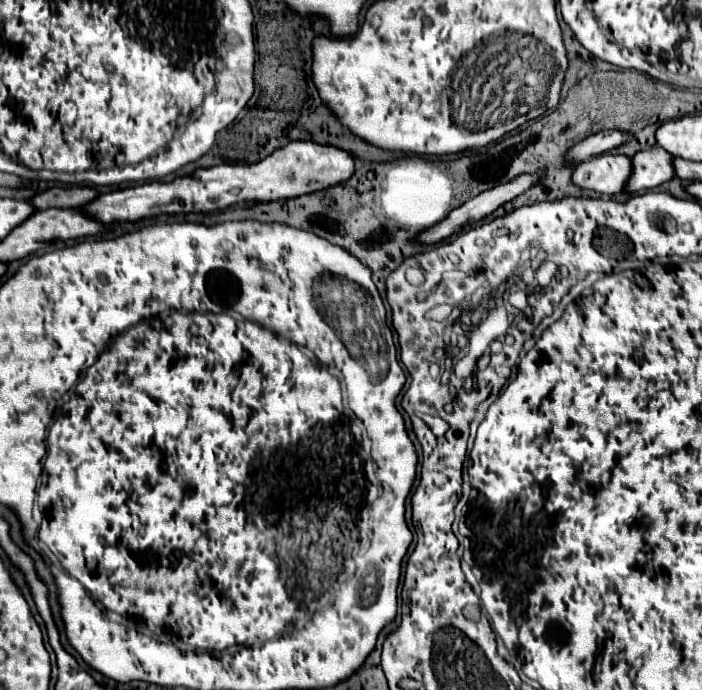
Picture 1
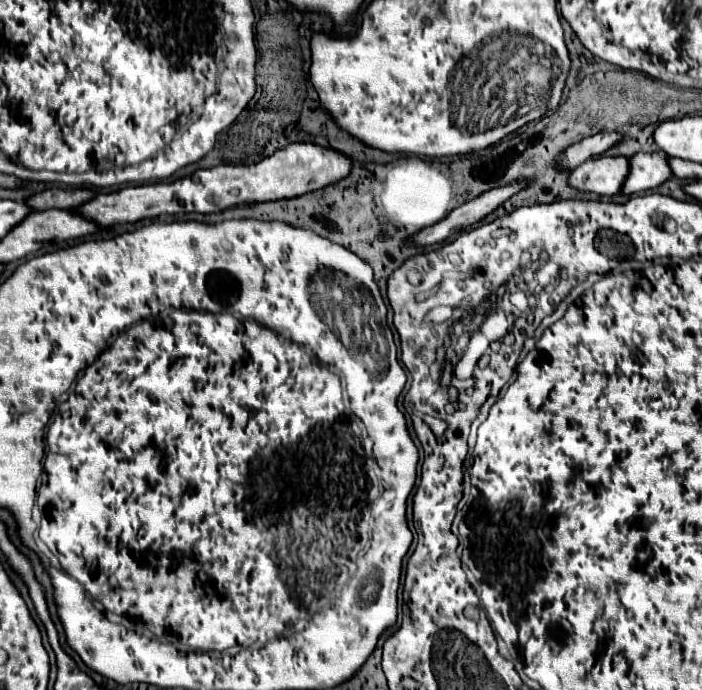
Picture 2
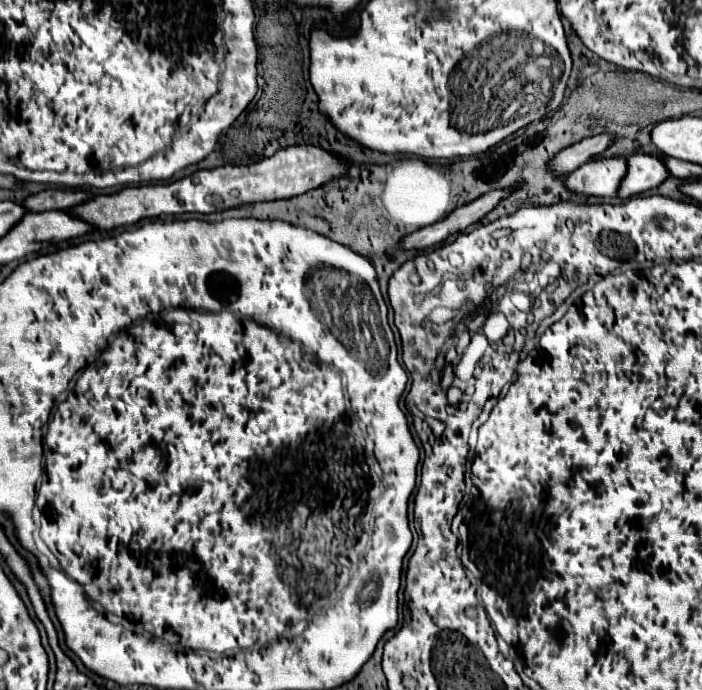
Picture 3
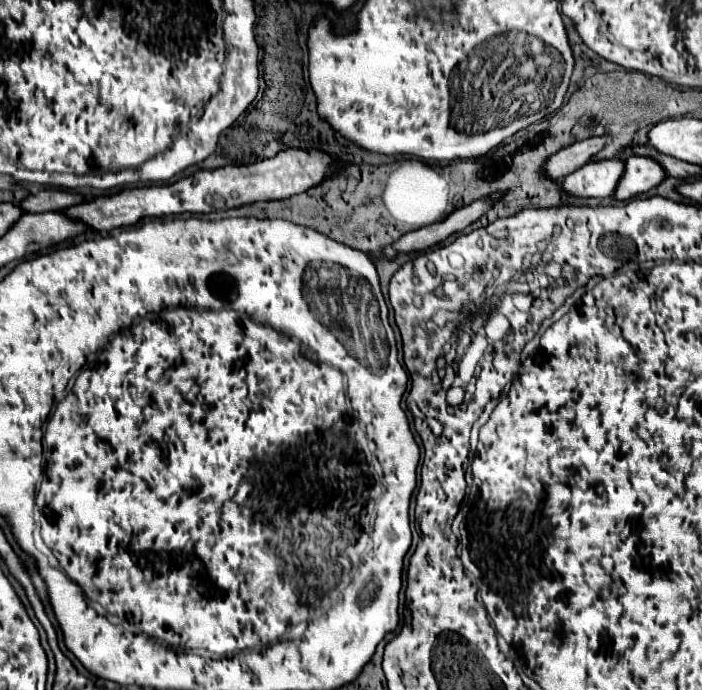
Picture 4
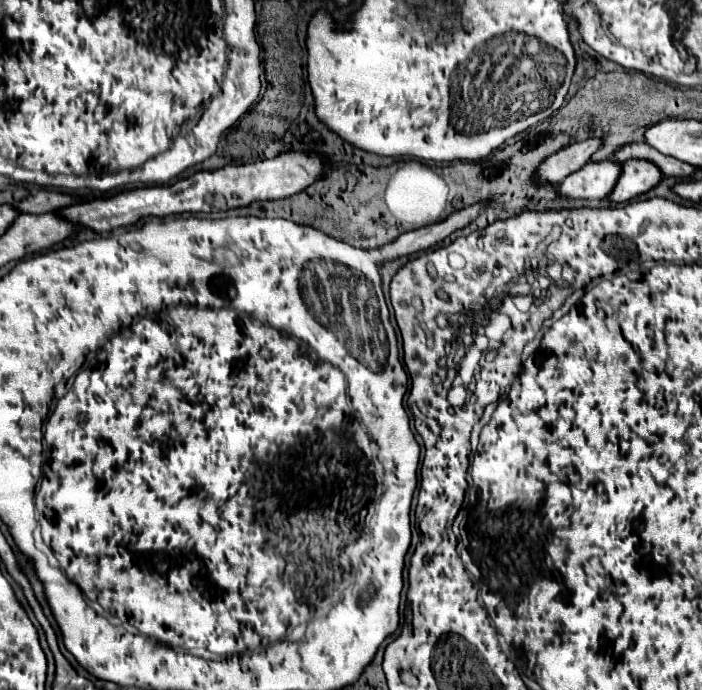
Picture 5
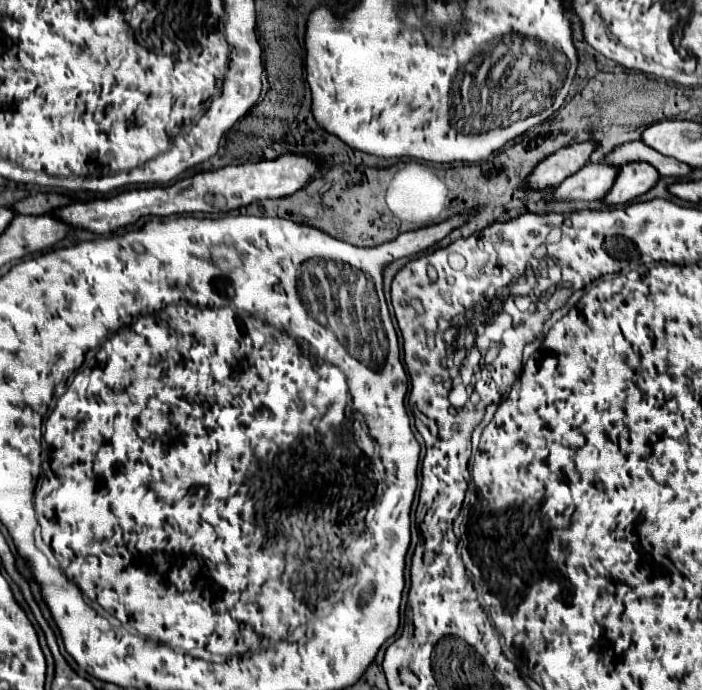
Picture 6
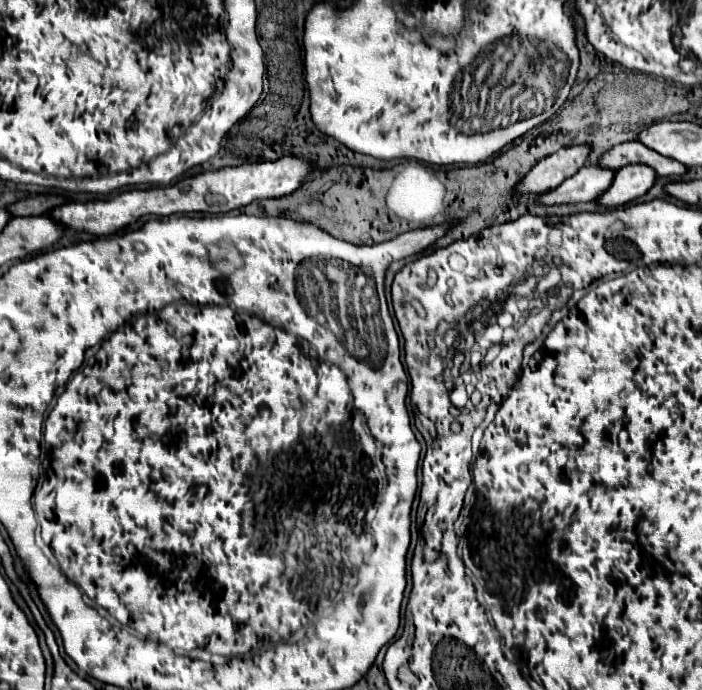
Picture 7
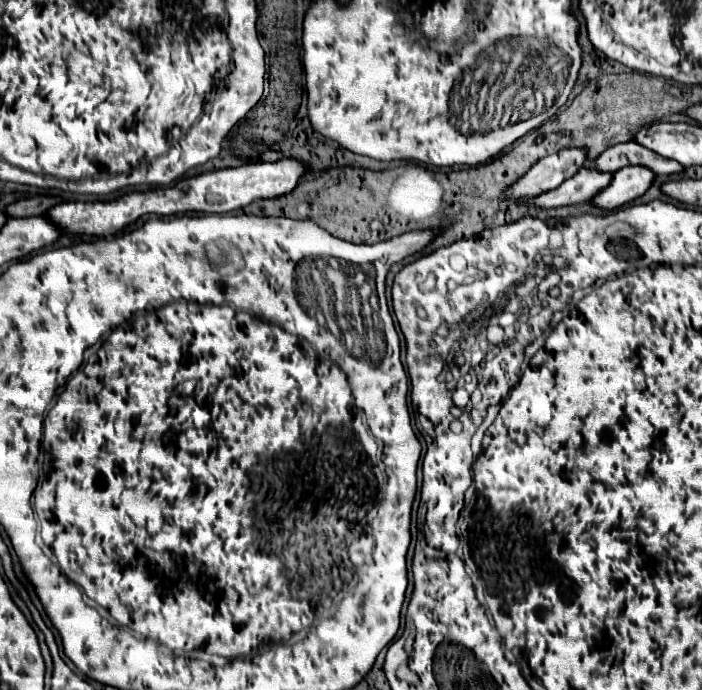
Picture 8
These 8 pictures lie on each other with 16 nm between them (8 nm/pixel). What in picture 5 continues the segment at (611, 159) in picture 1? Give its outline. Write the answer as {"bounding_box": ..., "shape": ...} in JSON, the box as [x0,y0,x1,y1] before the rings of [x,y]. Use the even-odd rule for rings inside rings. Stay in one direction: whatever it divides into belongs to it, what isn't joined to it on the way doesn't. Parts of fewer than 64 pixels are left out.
{"bounding_box":[558,162,620,200],"shape":[[[588,162],[580,172],[574,172],[558,186],[558,198],[570,200],[592,200],[592,198],[606,198],[608,192],[614,188],[614,180],[620,176],[618,164],[604,164],[604,162]]]}

